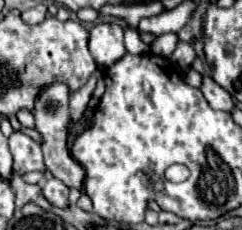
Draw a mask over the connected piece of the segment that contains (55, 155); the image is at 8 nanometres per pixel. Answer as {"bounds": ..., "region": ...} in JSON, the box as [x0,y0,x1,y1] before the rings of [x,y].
{"bounds":[34,83,84,189],"region":[[[54,83],[52,87],[44,89],[40,99],[36,101],[36,111],[34,111],[34,119],[36,119],[36,129],[42,135],[42,151],[44,151],[44,163],[46,169],[60,179],[66,187],[76,187],[82,189],[84,185],[84,169],[80,163],[76,163],[68,151],[68,125],[70,125],[70,115],[68,115],[68,99],[70,99],[70,91],[68,87],[64,87],[64,83]]]}

